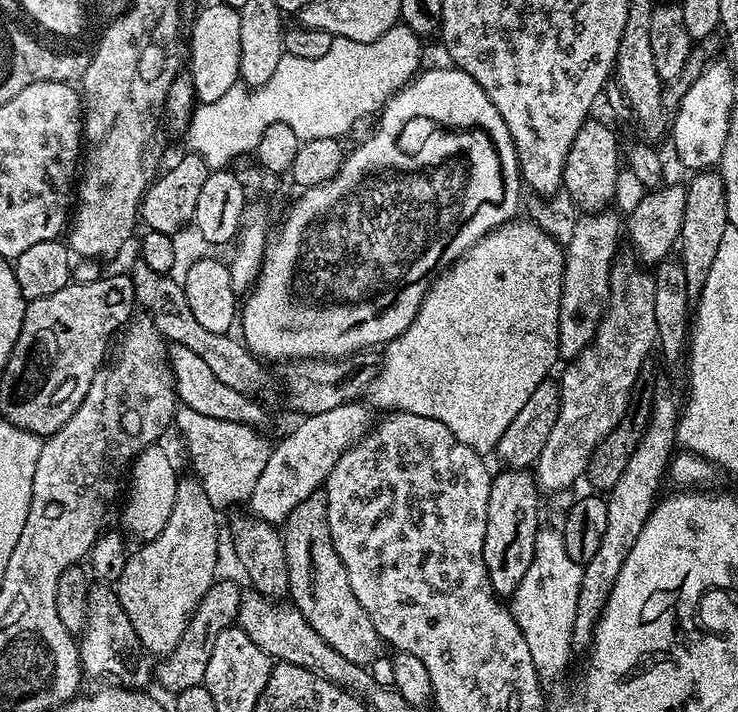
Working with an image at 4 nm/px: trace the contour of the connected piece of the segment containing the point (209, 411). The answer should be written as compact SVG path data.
M172 344L168 349L168 365L172 368L172 381L176 383L176 395L183 407L209 418L225 419L227 422L252 425L257 430L263 429L263 424L268 420L268 412L256 401L259 399L226 386L226 382L221 382L211 372L210 366L206 366L206 362L202 362L202 358L194 354L194 350Z

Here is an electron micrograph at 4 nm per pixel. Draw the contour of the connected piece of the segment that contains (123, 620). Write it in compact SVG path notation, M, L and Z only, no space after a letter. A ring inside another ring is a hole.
M93 583L88 590L88 612L83 631L78 636L80 666L85 677L93 676L96 682L111 682L121 688L147 689L154 680L154 660L145 652L130 618L122 610L115 587Z

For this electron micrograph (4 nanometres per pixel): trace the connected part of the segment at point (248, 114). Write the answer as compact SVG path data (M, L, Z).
M402 22L382 37L362 43L333 37L326 58L294 58L285 55L270 82L249 90L237 86L226 90L218 102L200 104L188 123L188 148L201 156L211 170L224 170L231 160L255 153L263 131L274 123L285 123L301 142L320 138L344 138L344 135L371 112L379 113L393 92L399 92L421 71L422 40Z

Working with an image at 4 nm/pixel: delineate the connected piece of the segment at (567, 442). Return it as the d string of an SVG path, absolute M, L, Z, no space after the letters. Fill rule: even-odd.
M620 258L613 263L604 321L596 331L592 345L582 350L582 354L578 354L565 367L568 369L558 376L558 422L554 422L554 430L550 430L550 438L546 438L546 446L542 446L542 454L534 465L537 485L545 493L560 492L587 473L592 451L628 412L634 382L642 366L649 363L651 356L648 355L657 347L654 322L656 278L647 267L632 260Z

